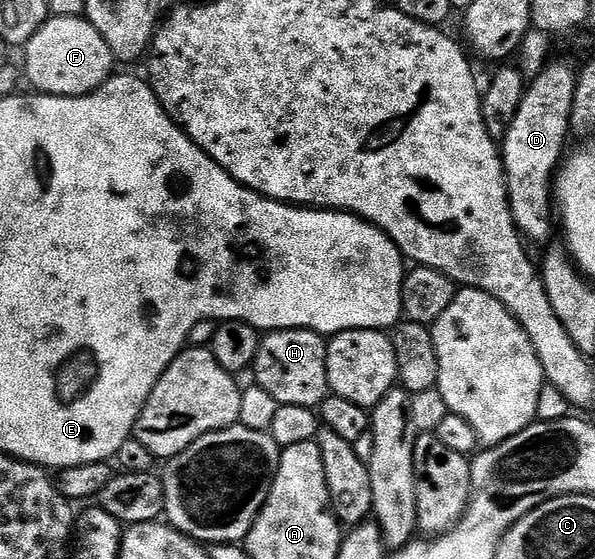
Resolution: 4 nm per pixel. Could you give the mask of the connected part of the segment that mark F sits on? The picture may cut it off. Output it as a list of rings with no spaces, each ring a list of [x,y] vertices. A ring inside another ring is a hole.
[[[50,16],[45,26],[24,45],[23,53],[25,53],[23,73],[28,84],[30,81],[37,88],[34,90],[38,94],[50,93],[53,97],[85,97],[88,93],[94,93],[103,82],[109,80],[115,68],[113,53],[107,47],[103,35],[99,35],[99,31],[95,31],[93,24],[85,17]]]

